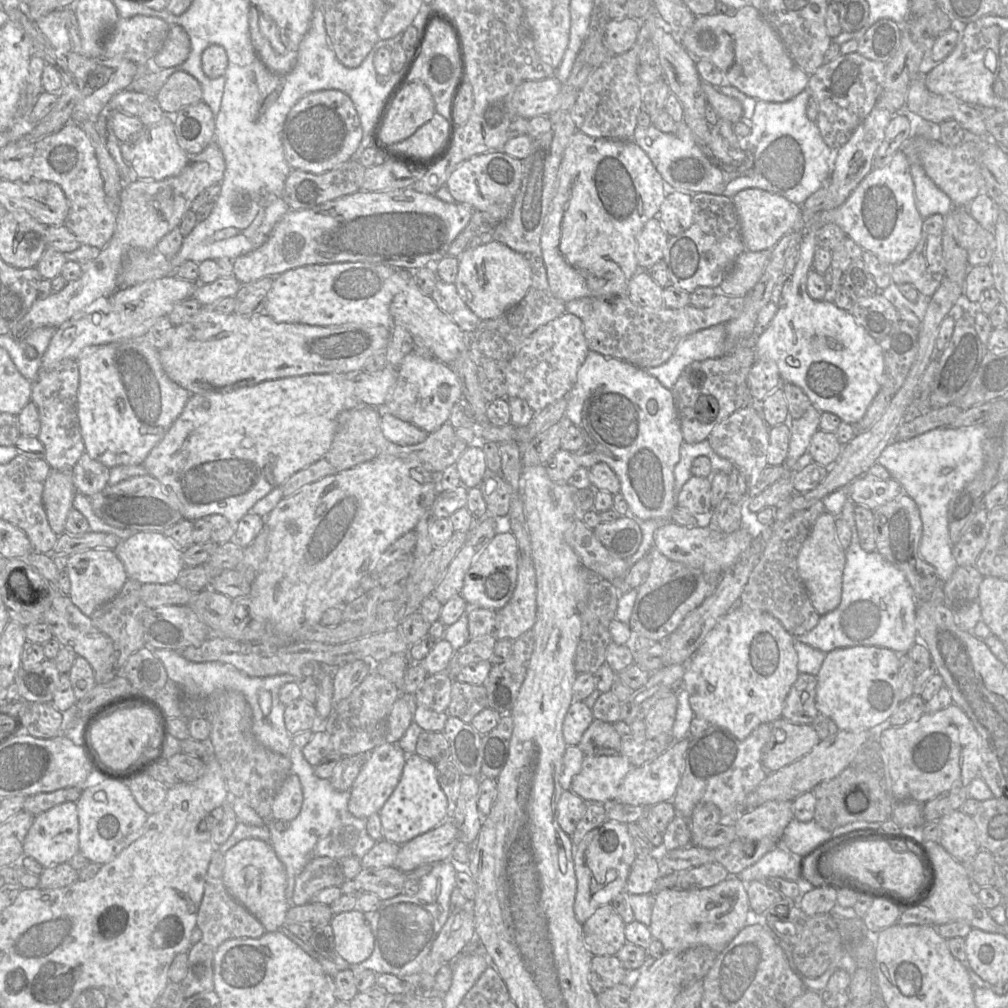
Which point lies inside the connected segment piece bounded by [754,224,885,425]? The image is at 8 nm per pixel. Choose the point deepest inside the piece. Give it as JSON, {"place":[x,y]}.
{"place":[822,349]}

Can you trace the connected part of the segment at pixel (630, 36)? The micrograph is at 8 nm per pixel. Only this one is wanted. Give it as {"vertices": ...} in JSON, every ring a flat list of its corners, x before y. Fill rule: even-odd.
{"vertices":[[631,17,609,20,605,28,604,42,612,55,621,55,630,50,635,43,640,21]]}

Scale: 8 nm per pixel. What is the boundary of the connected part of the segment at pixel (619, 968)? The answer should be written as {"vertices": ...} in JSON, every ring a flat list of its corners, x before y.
{"vertices":[[616,955,593,956,589,972,589,984,598,995,608,988,620,984,627,970,622,966]]}

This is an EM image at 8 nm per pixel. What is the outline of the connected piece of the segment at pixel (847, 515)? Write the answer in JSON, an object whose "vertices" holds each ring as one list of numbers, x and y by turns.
{"vertices":[[847,489,834,491,822,502,826,511,835,518,841,517,852,532,851,543,846,550,842,597,835,610,821,616,811,631,794,636,795,641,805,643,824,654,837,648,854,646,878,646,891,649,897,654,907,653,918,641,915,625,917,601,911,586,904,574,879,552,875,550,868,553,861,548,854,518,857,504,847,499]]}

